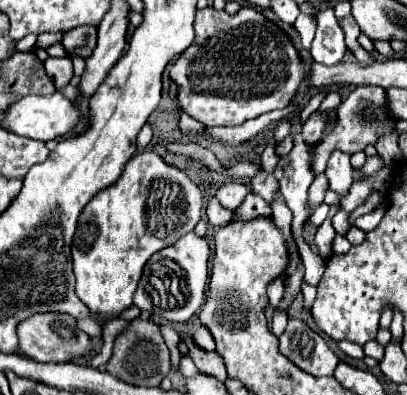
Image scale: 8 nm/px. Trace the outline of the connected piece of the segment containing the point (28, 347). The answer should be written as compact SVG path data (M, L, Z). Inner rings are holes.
M38 313L30 315L26 321L18 323L16 327L20 349L34 361L50 363L50 361L72 361L74 357L84 357L90 349L90 337L76 327L74 317L64 313Z

